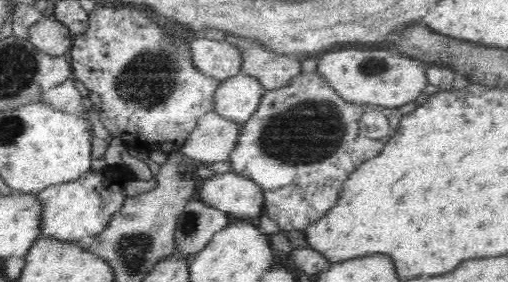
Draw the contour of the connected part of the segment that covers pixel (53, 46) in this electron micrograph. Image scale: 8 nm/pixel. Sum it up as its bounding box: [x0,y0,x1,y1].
[29,17,74,56]

